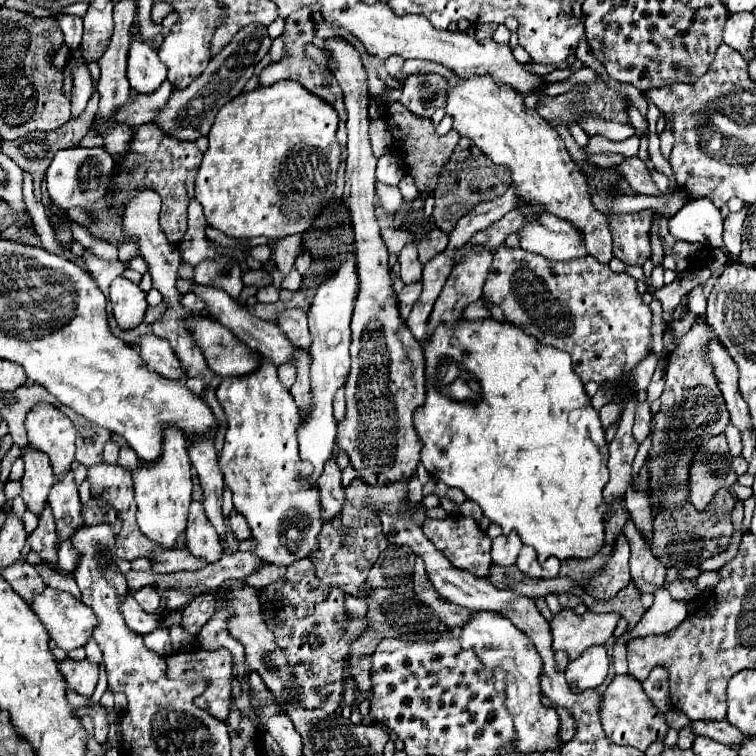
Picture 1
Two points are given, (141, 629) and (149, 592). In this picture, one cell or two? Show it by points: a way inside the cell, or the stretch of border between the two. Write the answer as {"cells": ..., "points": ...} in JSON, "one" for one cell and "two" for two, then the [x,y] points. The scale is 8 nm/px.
{"cells":"two","points":[[131,596],[138,602],[138,605],[140,605],[140,607],[142,607],[144,611],[150,613],[156,612]]}

